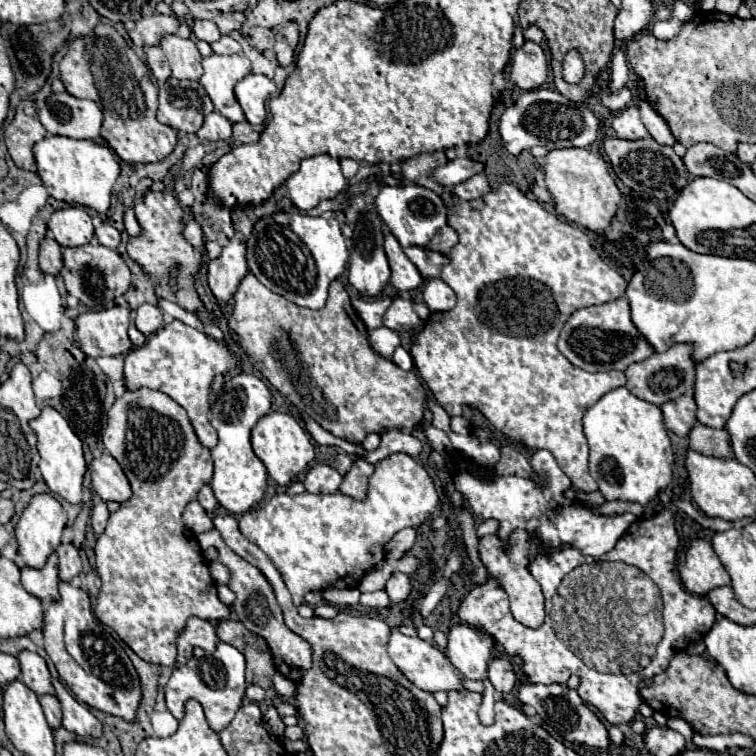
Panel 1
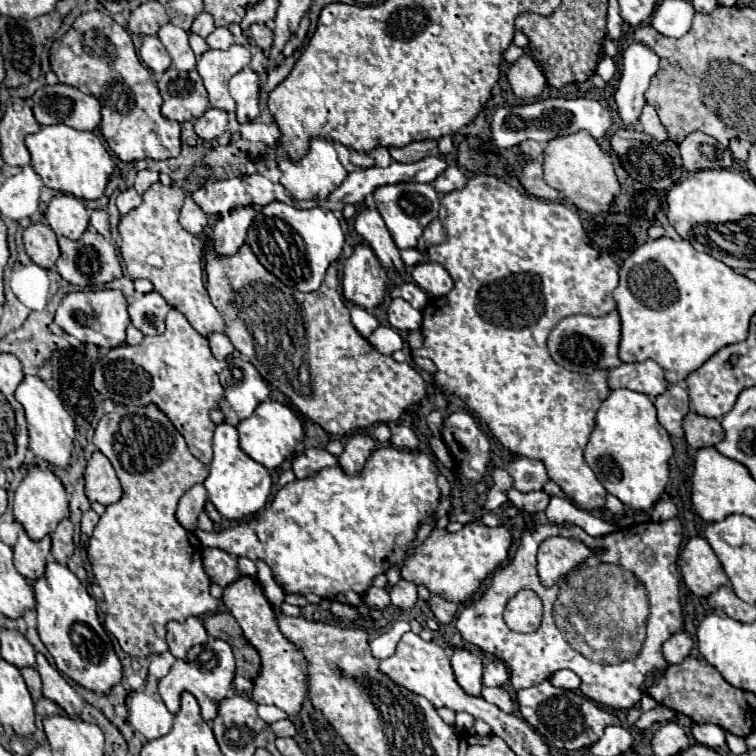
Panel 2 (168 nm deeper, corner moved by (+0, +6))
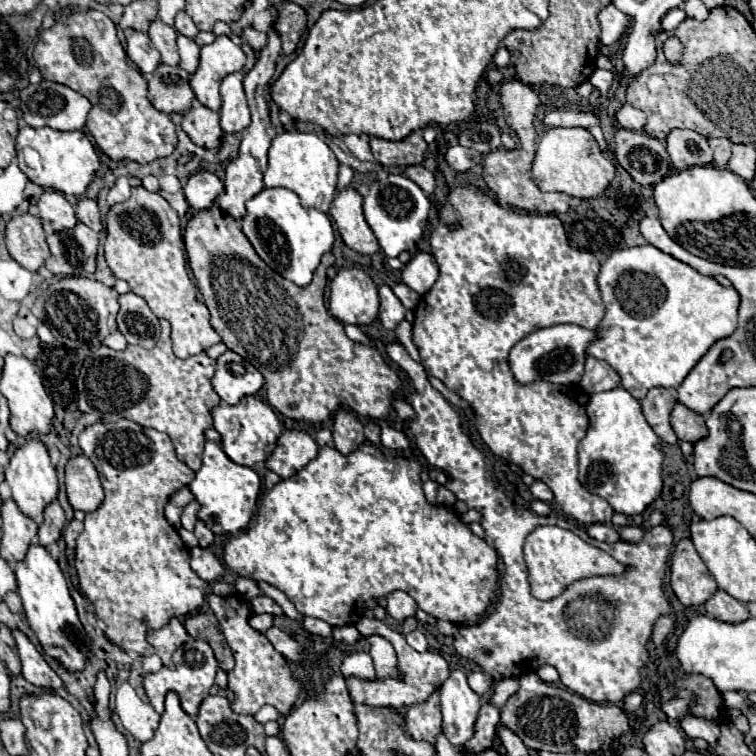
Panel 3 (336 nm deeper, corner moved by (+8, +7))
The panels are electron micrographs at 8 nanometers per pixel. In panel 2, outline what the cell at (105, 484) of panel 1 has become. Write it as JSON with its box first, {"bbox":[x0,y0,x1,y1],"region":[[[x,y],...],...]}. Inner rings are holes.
{"bbox":[84,451,122,505],"region":[[[100,451],[92,453],[84,475],[86,475],[86,495],[90,501],[110,505],[122,497],[122,485],[114,473],[110,459],[104,453]]]}

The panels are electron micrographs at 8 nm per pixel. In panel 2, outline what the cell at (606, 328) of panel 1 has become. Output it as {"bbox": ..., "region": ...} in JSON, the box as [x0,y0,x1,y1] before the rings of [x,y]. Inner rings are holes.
{"bbox":[548,311,622,373],"region":[[[610,311],[608,315],[602,317],[590,317],[590,315],[570,315],[562,319],[556,329],[548,337],[548,349],[554,361],[568,371],[576,373],[590,373],[596,369],[612,369],[622,365],[618,361],[618,341],[622,339],[620,333],[620,321],[618,321],[618,311]]]}

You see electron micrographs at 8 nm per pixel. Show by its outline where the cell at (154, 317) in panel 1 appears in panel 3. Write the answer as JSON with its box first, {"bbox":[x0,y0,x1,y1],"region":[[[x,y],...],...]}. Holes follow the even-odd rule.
{"bbox":[118,292,160,348],"region":[[[134,292],[120,296],[118,330],[124,334],[128,344],[142,348],[154,348],[160,336],[158,318],[152,314],[146,300]]]}

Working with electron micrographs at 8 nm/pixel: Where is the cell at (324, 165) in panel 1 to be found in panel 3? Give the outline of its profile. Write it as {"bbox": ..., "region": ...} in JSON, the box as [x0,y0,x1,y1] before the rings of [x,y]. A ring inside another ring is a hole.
{"bbox":[264,132,338,212],"region":[[[282,132],[272,140],[268,152],[268,170],[264,172],[264,184],[268,188],[284,186],[298,194],[304,206],[328,212],[336,194],[338,160],[324,140],[310,132]]]}

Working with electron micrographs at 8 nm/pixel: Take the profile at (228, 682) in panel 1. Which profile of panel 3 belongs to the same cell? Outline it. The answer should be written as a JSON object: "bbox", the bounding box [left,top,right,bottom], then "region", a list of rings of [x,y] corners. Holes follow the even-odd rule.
{"bbox":[144,638,218,716],"region":[[[190,638],[186,644],[182,644],[176,652],[174,652],[174,670],[162,666],[158,672],[146,674],[144,676],[144,692],[152,704],[152,708],[162,714],[164,712],[164,696],[168,690],[174,690],[180,696],[180,704],[182,710],[190,716],[198,714],[198,704],[202,704],[202,700],[208,696],[212,684],[214,684],[214,676],[218,670],[218,662],[214,658],[214,652],[210,648],[210,644],[202,642],[202,640],[194,640]]]}

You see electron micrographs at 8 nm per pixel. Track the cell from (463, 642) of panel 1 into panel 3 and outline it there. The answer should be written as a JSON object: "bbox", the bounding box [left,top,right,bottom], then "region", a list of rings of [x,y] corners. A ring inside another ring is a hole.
{"bbox":[440,670,482,746],"region":[[[454,670],[440,686],[442,700],[442,734],[456,746],[474,738],[474,724],[482,706],[476,692],[470,690],[466,674]]]}

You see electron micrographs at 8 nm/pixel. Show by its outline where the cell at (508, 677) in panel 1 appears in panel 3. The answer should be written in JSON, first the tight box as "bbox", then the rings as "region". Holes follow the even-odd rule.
{"bbox":[468,672,494,696],"region":[[[472,672],[472,674],[468,676],[468,684],[470,684],[470,688],[472,688],[478,696],[484,696],[484,694],[492,692],[492,688],[494,688],[494,678],[492,678],[490,674],[486,674],[486,672]]]}

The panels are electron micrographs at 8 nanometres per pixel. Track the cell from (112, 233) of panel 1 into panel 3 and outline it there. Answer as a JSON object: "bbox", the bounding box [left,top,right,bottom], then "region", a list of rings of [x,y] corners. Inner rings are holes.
{"bbox":[76,198,102,232],"region":[[[84,198],[84,200],[80,200],[80,202],[76,204],[76,218],[78,218],[82,224],[90,226],[92,230],[96,230],[96,232],[102,230],[98,206],[96,206],[96,200],[92,200],[92,198]]]}

